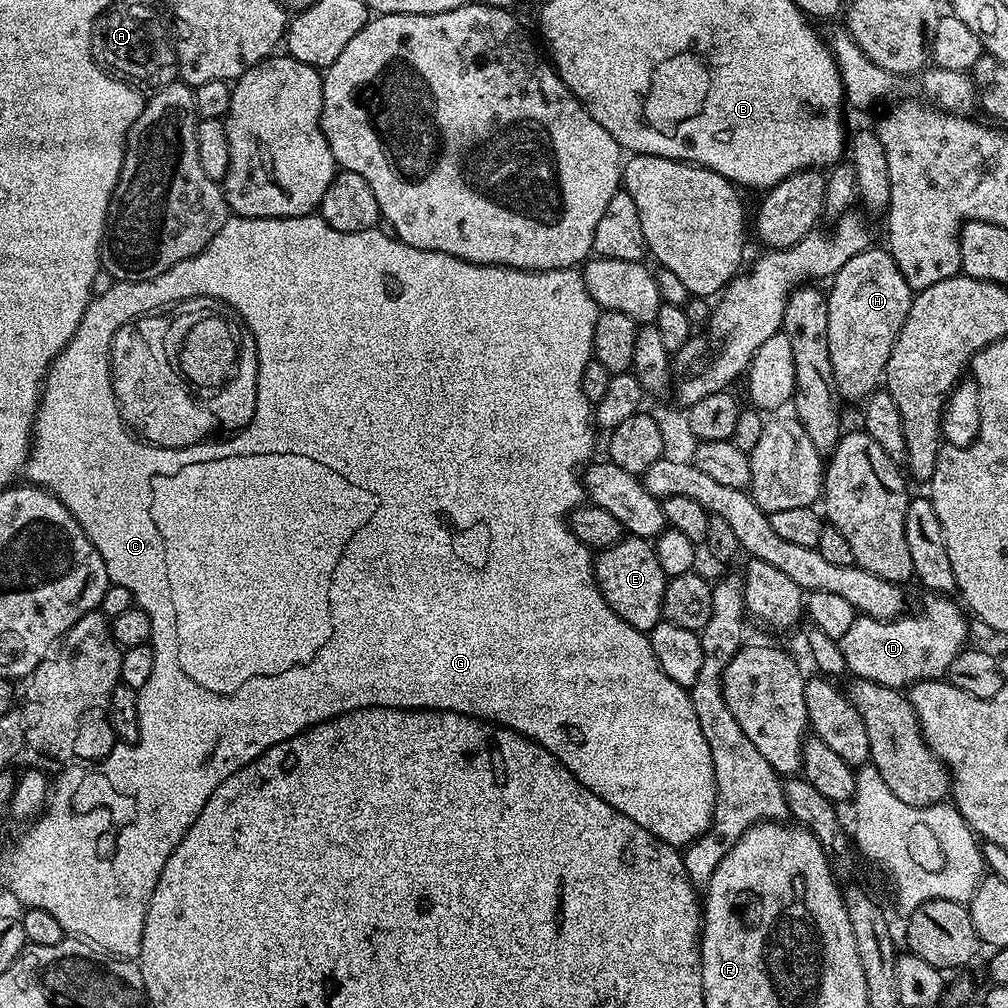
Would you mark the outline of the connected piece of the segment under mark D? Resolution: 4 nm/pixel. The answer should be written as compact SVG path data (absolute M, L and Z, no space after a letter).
M947 595L925 597L924 612L917 616L901 614L895 620L875 620L857 615L850 630L838 641L848 672L855 679L903 689L918 680L939 680L947 673L950 662L966 647L969 617L965 609Z

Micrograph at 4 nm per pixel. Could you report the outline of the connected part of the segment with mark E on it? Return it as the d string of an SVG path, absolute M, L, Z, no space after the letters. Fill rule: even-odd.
M625 535L619 543L605 548L595 557L596 582L606 598L610 610L618 614L634 630L648 634L662 620L662 594L666 577L662 566L658 566L658 554L651 539Z

